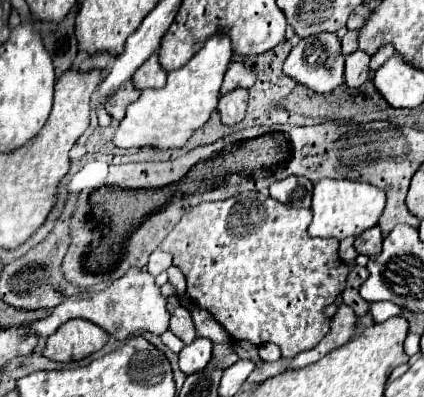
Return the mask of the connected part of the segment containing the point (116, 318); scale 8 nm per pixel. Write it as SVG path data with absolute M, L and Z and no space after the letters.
M128 269L128 273L120 279L116 279L108 289L96 291L96 293L74 295L72 299L64 301L62 305L54 307L46 319L28 323L24 327L28 333L36 333L40 339L46 339L62 323L66 323L70 319L88 319L88 321L96 323L98 327L102 327L106 333L114 335L118 341L124 341L134 331L150 331L154 335L162 335L168 329L170 315L166 311L166 297L160 295L160 287L154 283L154 277L140 269Z

